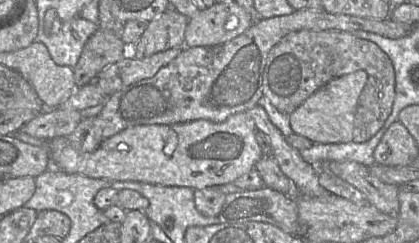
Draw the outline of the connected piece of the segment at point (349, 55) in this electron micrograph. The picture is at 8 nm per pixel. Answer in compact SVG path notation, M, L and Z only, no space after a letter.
M300 30L285 36L270 51L263 76L263 94L281 112L289 115L314 92L333 79L363 70L367 73L367 82L359 96L355 112L353 140L364 143L370 140L384 125L392 112L395 99L395 71L388 55L372 41L359 38L343 30Z

